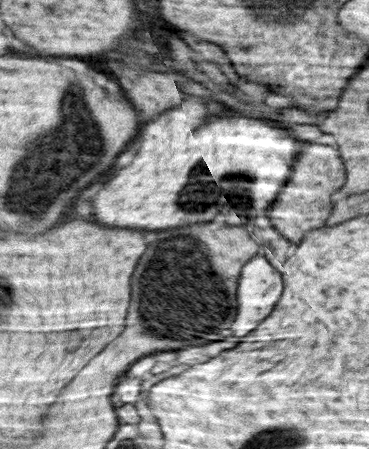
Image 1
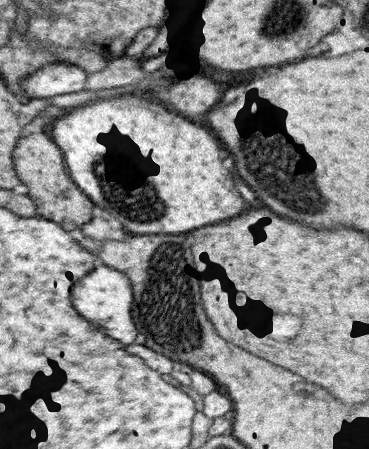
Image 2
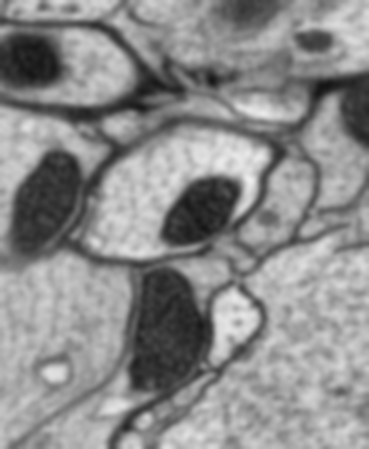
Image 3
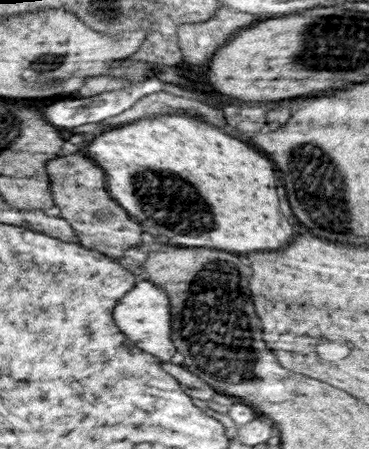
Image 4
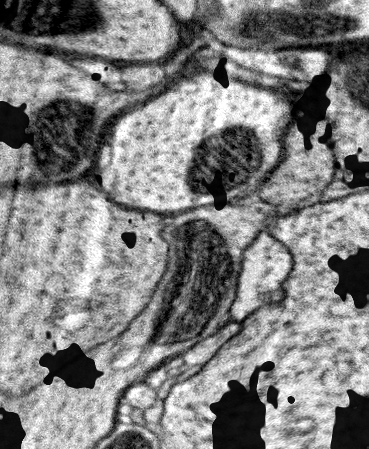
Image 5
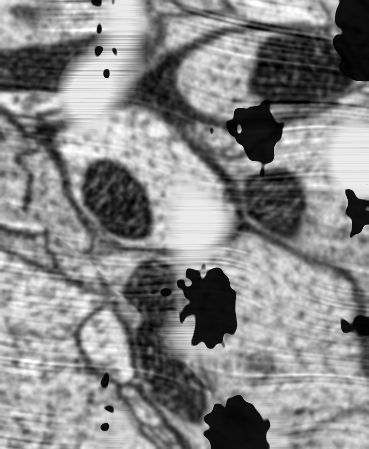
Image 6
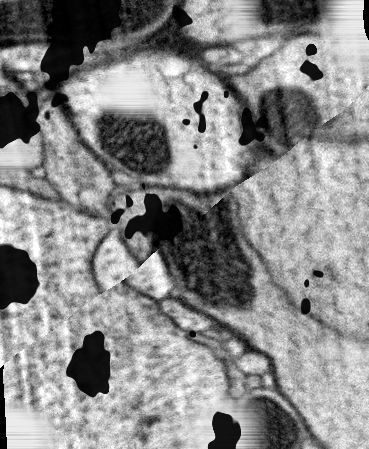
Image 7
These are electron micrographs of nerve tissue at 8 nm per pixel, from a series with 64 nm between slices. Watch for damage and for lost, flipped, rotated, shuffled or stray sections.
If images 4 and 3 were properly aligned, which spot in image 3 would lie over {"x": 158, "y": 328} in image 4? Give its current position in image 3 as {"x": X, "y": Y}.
{"x": 221, "y": 334}

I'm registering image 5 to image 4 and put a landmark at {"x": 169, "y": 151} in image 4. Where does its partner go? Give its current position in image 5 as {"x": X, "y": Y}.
{"x": 217, "y": 115}

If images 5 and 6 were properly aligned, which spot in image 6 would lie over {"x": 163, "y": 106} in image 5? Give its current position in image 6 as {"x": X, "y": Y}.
{"x": 182, "y": 159}

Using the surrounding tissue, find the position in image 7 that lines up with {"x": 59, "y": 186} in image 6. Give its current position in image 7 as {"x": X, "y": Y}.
{"x": 73, "y": 137}

